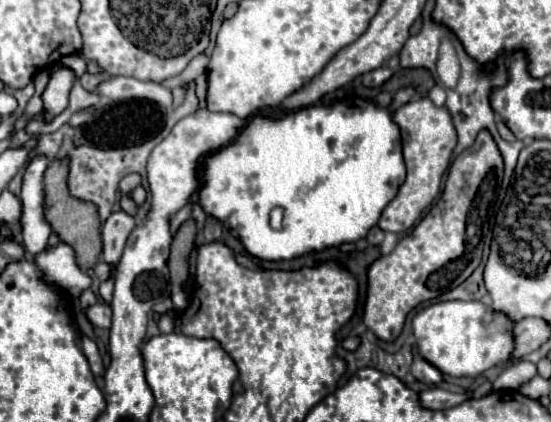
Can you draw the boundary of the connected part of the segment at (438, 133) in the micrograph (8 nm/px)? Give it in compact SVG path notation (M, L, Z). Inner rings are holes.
M421 97L417 101L405 103L393 111L393 121L401 129L401 143L403 143L403 159L407 167L407 177L403 185L399 187L397 197L385 207L379 227L383 231L391 233L407 233L413 229L421 213L433 203L433 199L439 193L441 177L449 167L453 147L457 143L455 127L451 121L451 115L443 107L435 107L431 99ZM439 181L439 185L437 185Z

